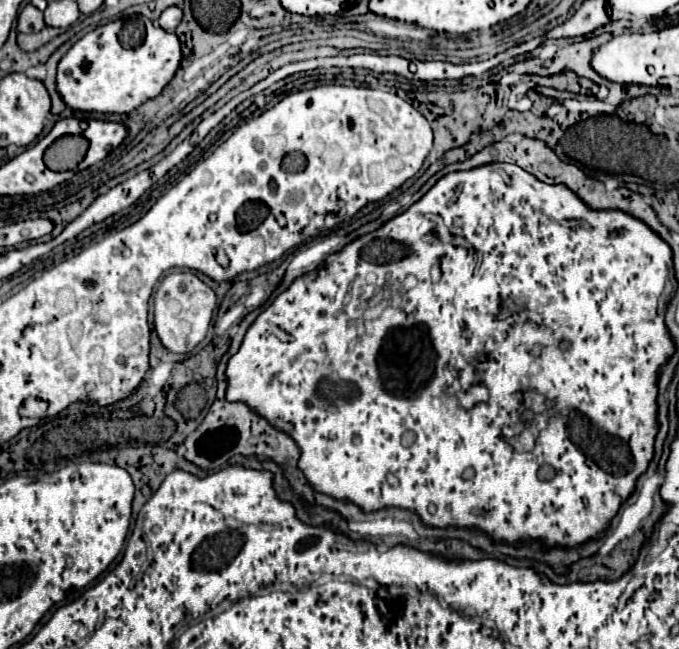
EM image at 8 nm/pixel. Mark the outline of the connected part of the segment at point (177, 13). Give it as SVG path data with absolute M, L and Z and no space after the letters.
M168 7L168 9L164 9L162 15L160 15L160 19L158 19L160 27L166 29L166 31L174 31L180 21L182 21L182 9L180 7Z

